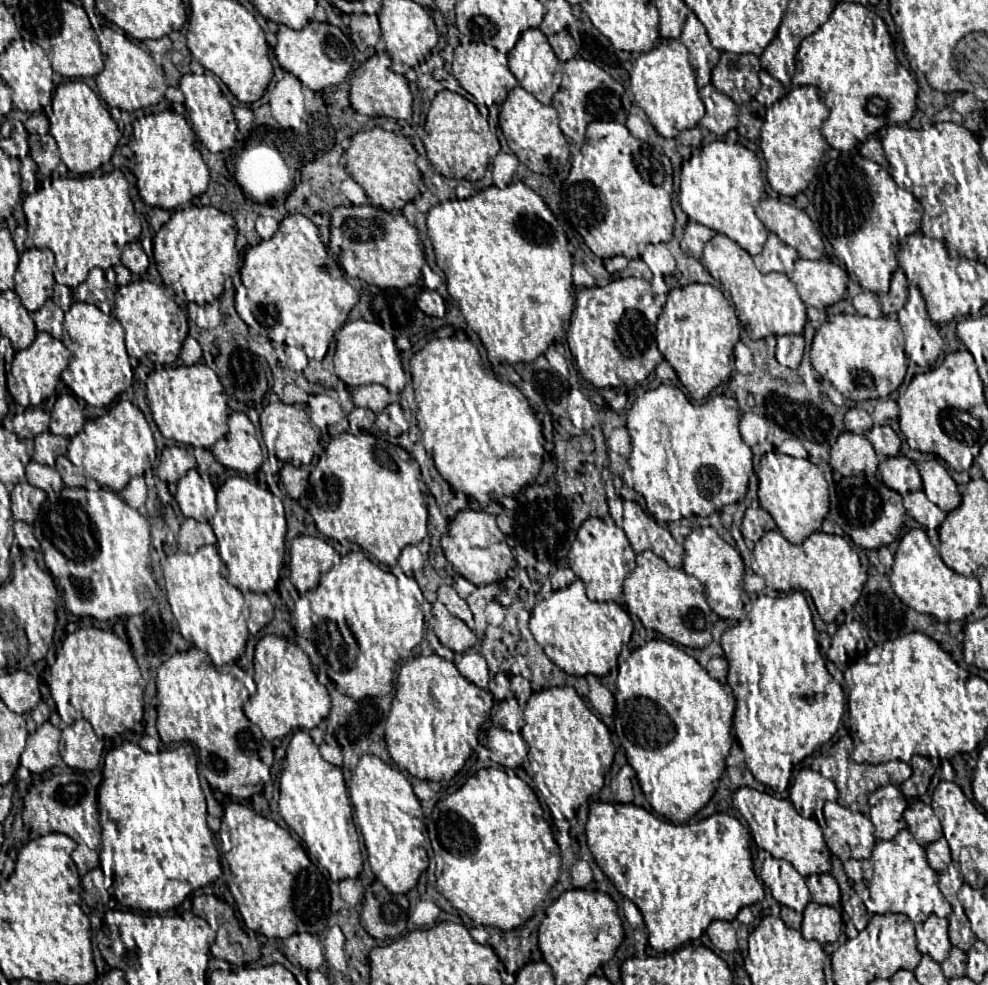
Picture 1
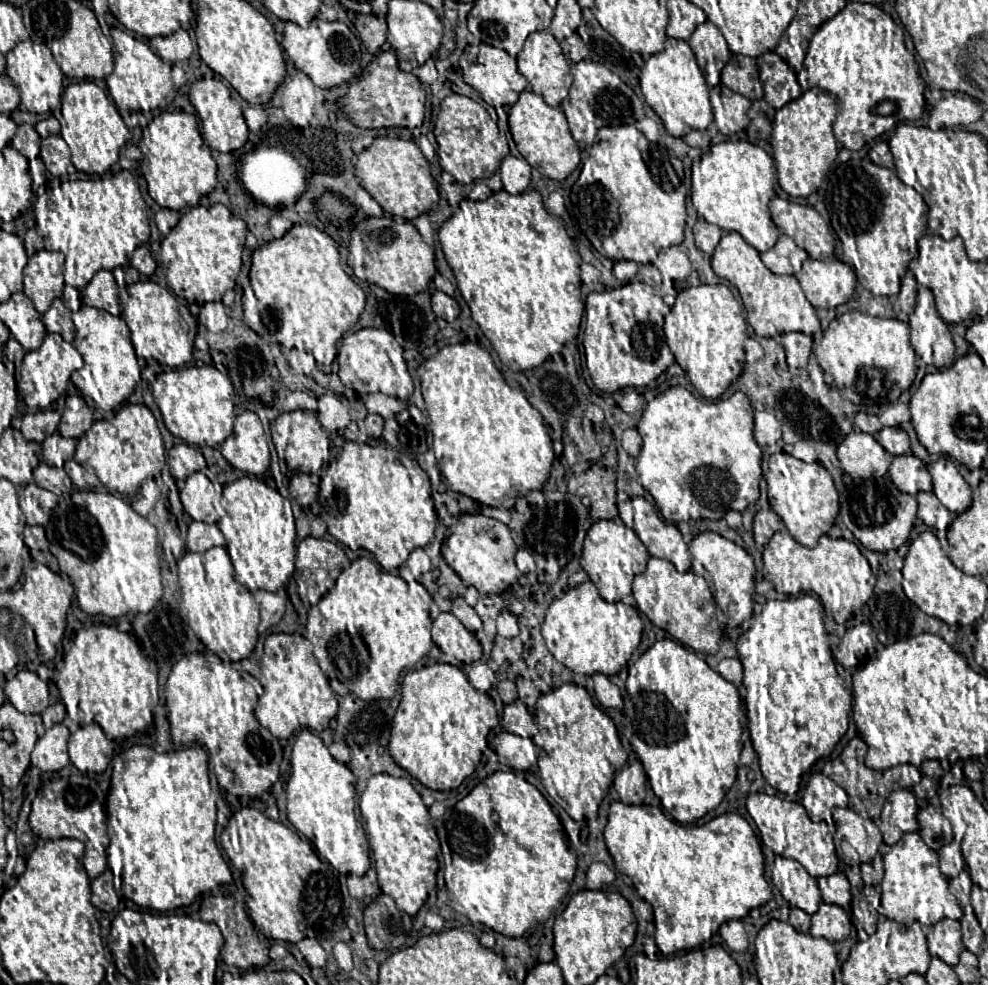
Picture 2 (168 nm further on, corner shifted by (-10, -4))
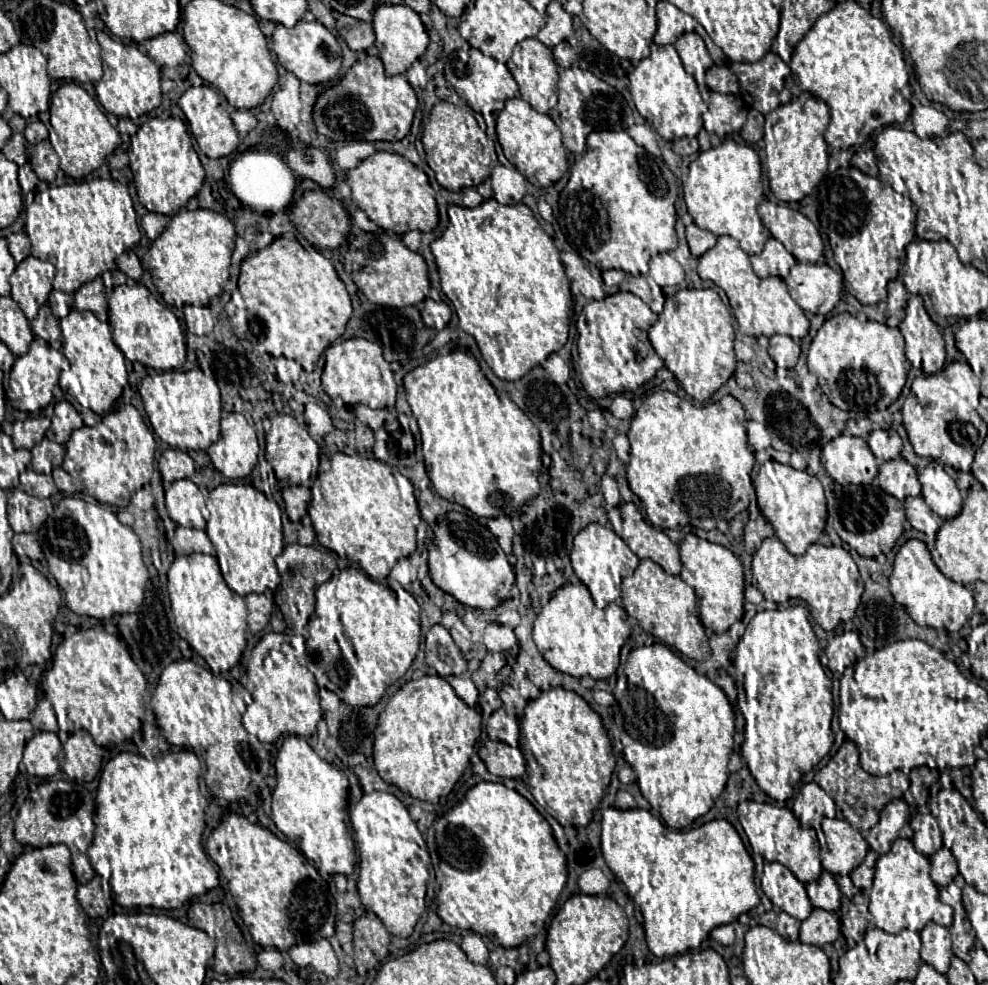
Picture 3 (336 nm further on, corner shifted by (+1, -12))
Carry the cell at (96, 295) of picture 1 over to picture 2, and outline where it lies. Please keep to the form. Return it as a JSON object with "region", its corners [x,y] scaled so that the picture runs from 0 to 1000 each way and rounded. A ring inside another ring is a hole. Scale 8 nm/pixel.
{"region":[[[100,274],[96,282],[83,295],[83,306],[88,311],[108,315],[114,321],[122,319],[122,310],[118,299],[118,288],[110,274]]]}

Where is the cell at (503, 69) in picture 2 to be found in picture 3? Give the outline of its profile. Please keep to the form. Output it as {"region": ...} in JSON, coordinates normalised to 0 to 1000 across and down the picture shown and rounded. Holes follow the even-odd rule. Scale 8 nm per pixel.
{"region":[[[476,49],[474,57],[476,59],[474,59],[474,63],[470,63],[470,73],[468,73],[468,57],[464,57],[462,53],[455,55],[455,59],[451,61],[451,67],[449,67],[449,77],[460,87],[464,97],[470,99],[480,114],[486,114],[490,118],[492,128],[494,128],[492,134],[500,142],[500,124],[502,124],[502,118],[510,110],[510,104],[514,99],[524,97],[524,85],[518,79],[518,75],[516,75],[512,65],[506,65],[506,63],[502,63],[496,57],[490,57],[482,49]]]}

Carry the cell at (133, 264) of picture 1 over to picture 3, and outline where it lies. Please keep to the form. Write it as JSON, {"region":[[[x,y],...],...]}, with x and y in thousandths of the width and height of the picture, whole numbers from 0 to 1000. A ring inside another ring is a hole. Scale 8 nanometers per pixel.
{"region":[[[128,254],[128,256],[119,262],[119,274],[123,274],[128,280],[132,280],[132,282],[136,282],[136,284],[142,284],[142,280],[144,280],[142,264],[140,264],[140,260],[138,260],[134,254]]]}

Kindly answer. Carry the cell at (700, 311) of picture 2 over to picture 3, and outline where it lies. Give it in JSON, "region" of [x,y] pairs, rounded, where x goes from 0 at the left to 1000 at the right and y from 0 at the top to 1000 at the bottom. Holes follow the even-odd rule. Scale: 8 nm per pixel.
{"region":[[[694,292],[686,294],[682,301],[676,301],[672,317],[656,335],[656,341],[664,359],[672,365],[674,374],[692,392],[694,400],[706,408],[719,406],[721,400],[743,380],[745,361],[740,314],[721,292]]]}

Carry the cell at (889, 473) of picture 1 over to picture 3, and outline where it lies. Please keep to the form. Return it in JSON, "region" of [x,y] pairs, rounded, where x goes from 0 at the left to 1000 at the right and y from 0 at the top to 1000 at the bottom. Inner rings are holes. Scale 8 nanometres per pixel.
{"region":[[[915,465],[899,467],[891,473],[889,479],[891,493],[897,502],[903,502],[905,506],[913,508],[919,504],[929,504],[931,502],[931,489],[925,473],[921,473]]]}

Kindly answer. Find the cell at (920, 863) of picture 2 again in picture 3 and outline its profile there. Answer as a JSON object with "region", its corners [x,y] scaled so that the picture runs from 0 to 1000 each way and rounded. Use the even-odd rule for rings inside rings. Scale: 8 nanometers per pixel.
{"region":[[[909,851],[903,863],[889,871],[879,924],[885,940],[899,948],[909,948],[913,944],[929,946],[943,935],[961,941],[965,935],[964,922],[951,915],[949,899],[941,891],[941,873],[927,865],[925,857],[917,851]]]}

